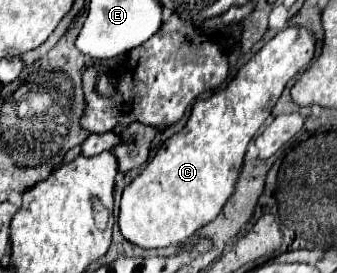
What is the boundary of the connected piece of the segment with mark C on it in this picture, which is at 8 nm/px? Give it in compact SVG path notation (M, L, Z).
M289 27L281 33L277 33L271 41L263 45L261 51L253 55L253 59L243 65L237 75L229 81L229 85L217 93L213 93L209 99L199 99L193 105L193 111L189 115L187 125L169 137L157 155L145 165L145 171L141 171L125 189L121 195L121 207L119 207L119 229L123 237L139 247L145 249L161 249L185 243L191 239L205 223L217 217L225 201L233 195L235 183L239 177L239 169L243 165L243 157L247 151L249 141L257 135L259 127L265 123L265 119L271 115L273 105L281 97L285 85L307 67L307 63L313 59L315 45L313 35L305 27Z

